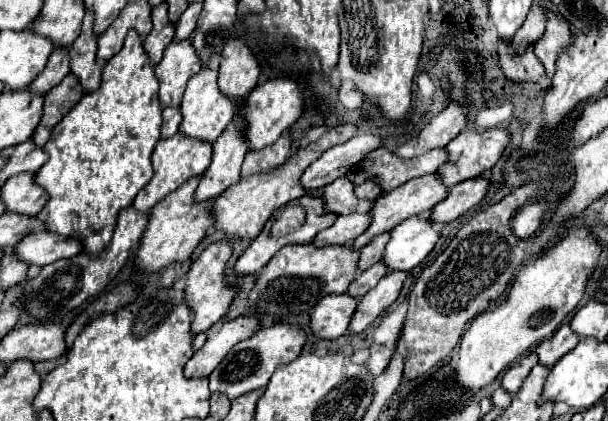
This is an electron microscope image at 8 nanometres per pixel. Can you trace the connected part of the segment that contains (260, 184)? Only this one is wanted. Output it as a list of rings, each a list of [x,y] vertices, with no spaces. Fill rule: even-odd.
[[[344,124],[338,128],[332,128],[328,132],[324,132],[320,136],[320,140],[308,144],[306,150],[298,152],[296,156],[292,156],[290,160],[286,160],[286,164],[282,164],[282,168],[270,172],[270,174],[262,174],[262,176],[252,176],[250,180],[240,180],[240,184],[234,184],[234,188],[228,188],[226,192],[222,192],[218,198],[214,198],[212,202],[212,216],[214,216],[214,226],[220,228],[224,234],[234,236],[238,240],[248,240],[252,242],[264,228],[264,224],[268,222],[268,218],[274,214],[274,210],[278,210],[280,206],[288,204],[294,198],[312,194],[312,196],[322,196],[322,188],[306,192],[300,186],[300,176],[302,172],[316,160],[322,156],[324,150],[342,144],[346,140],[350,140],[352,136],[358,134],[358,128],[352,124]]]

